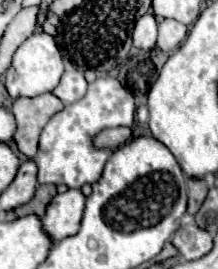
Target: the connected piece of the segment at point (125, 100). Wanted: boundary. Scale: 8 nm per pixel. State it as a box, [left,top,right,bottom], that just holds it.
[34,76,136,188]

